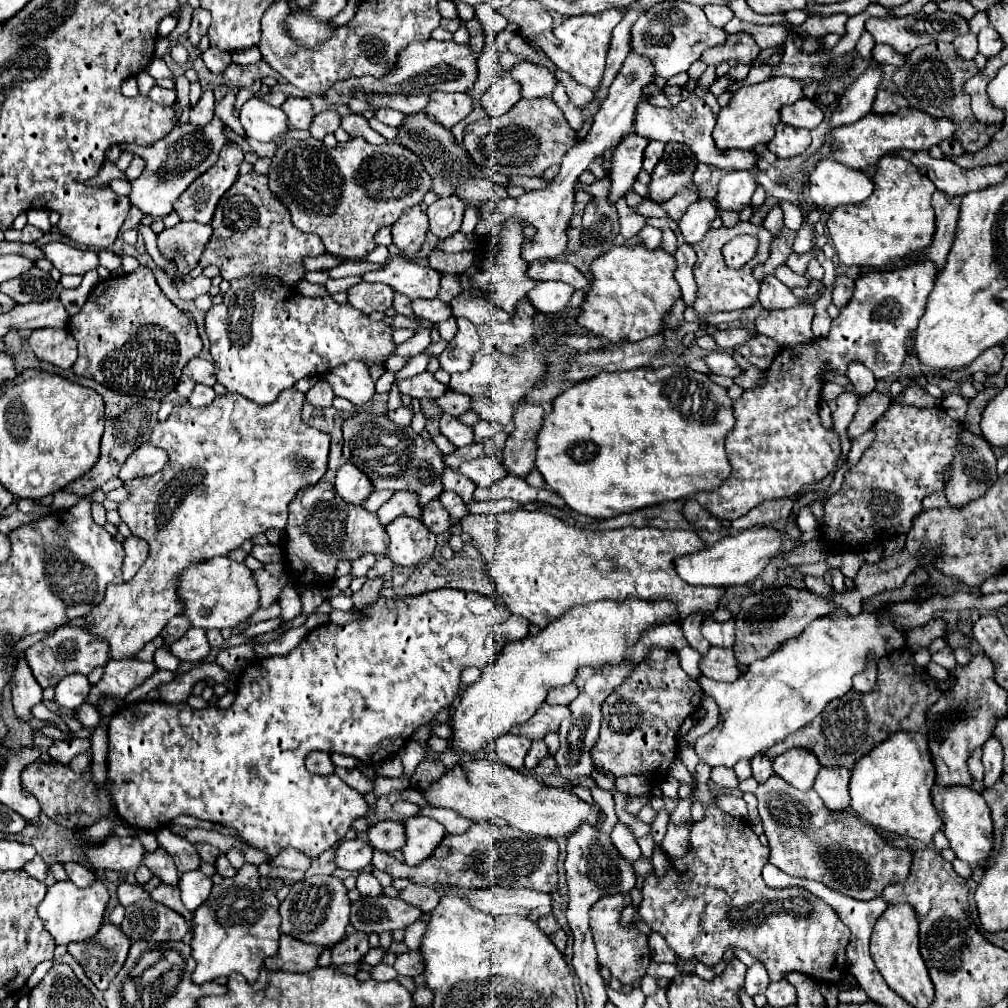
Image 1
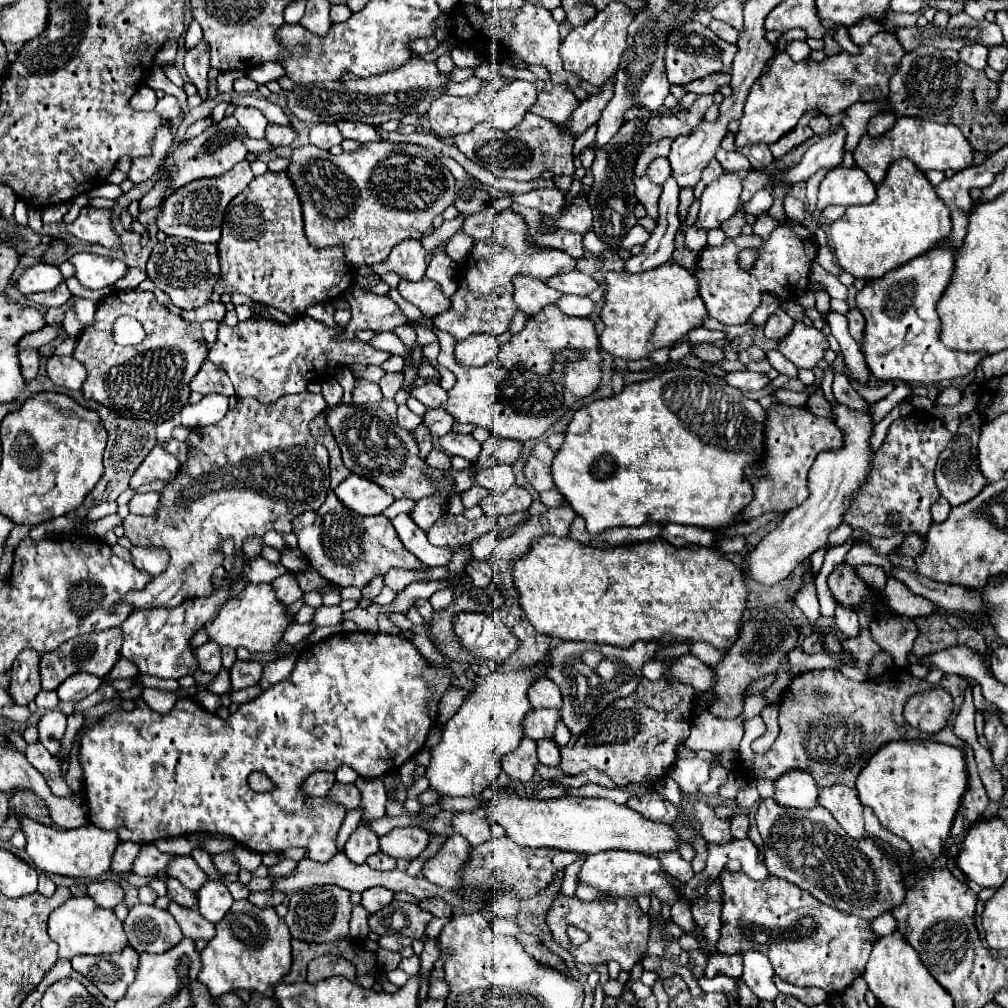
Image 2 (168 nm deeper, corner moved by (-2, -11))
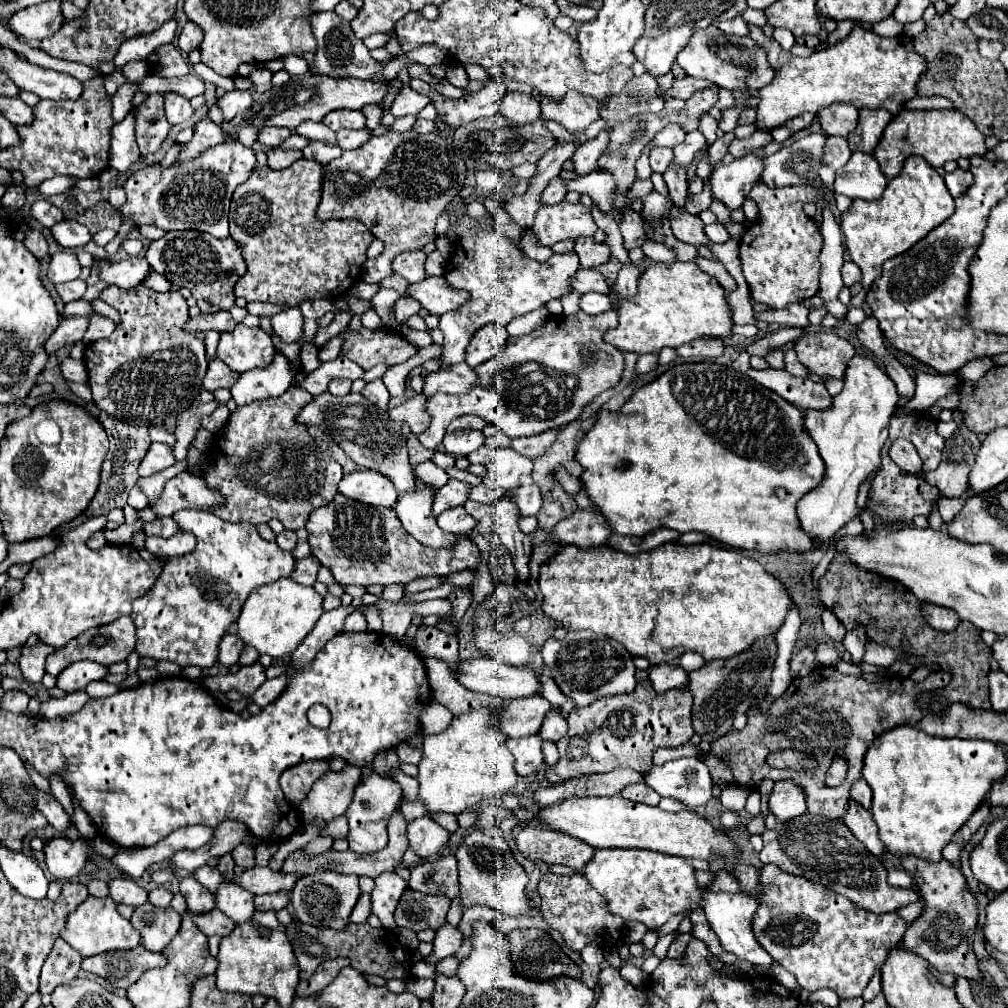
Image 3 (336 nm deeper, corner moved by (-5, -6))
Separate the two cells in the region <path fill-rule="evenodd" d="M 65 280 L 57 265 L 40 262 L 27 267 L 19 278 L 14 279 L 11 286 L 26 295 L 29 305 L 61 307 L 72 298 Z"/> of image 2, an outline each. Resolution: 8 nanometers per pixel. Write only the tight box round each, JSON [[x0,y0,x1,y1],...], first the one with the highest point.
[[11,262,65,296],[26,282,72,308]]

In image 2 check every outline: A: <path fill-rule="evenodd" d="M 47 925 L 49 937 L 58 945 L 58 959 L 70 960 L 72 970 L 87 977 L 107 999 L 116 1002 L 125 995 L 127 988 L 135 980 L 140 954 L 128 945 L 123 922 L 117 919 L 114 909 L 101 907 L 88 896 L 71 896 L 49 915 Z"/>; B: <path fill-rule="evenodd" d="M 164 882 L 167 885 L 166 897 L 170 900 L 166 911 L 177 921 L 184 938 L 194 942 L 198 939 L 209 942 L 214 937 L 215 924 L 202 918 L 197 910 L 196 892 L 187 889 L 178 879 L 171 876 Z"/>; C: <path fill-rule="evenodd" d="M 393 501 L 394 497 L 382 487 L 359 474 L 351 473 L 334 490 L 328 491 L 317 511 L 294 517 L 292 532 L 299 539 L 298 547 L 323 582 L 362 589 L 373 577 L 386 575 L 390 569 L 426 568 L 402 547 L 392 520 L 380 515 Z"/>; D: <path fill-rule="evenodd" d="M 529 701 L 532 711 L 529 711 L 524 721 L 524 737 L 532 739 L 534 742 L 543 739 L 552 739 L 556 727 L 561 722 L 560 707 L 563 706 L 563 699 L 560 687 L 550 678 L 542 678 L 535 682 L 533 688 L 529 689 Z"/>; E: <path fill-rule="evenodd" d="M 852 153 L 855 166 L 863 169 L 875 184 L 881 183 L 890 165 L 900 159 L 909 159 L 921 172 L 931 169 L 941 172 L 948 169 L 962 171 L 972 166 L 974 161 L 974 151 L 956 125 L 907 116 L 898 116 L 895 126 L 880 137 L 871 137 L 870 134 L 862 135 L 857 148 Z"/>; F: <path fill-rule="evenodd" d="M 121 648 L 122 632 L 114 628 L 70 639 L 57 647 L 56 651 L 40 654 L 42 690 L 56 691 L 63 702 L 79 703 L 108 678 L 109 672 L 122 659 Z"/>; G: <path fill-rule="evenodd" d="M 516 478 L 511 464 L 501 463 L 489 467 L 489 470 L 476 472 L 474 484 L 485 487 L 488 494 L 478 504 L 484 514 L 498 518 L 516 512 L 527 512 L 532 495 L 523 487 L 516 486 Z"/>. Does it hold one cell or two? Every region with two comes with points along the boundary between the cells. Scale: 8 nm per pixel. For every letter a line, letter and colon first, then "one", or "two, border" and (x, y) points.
A: two, border (127, 943), (117, 952), (76, 954), (69, 959)
B: two, border (170, 901), (173, 900), (183, 906), (195, 908)
C: two, border (334, 490), (334, 494), (350, 510), (364, 515), (379, 514)
D: two, border (532, 708), (553, 707), (559, 710)
E: one
F: two, border (103, 681), (94, 674), (76, 673), (69, 676), (56, 690)
G: two, border (515, 484), (503, 493), (488, 494)

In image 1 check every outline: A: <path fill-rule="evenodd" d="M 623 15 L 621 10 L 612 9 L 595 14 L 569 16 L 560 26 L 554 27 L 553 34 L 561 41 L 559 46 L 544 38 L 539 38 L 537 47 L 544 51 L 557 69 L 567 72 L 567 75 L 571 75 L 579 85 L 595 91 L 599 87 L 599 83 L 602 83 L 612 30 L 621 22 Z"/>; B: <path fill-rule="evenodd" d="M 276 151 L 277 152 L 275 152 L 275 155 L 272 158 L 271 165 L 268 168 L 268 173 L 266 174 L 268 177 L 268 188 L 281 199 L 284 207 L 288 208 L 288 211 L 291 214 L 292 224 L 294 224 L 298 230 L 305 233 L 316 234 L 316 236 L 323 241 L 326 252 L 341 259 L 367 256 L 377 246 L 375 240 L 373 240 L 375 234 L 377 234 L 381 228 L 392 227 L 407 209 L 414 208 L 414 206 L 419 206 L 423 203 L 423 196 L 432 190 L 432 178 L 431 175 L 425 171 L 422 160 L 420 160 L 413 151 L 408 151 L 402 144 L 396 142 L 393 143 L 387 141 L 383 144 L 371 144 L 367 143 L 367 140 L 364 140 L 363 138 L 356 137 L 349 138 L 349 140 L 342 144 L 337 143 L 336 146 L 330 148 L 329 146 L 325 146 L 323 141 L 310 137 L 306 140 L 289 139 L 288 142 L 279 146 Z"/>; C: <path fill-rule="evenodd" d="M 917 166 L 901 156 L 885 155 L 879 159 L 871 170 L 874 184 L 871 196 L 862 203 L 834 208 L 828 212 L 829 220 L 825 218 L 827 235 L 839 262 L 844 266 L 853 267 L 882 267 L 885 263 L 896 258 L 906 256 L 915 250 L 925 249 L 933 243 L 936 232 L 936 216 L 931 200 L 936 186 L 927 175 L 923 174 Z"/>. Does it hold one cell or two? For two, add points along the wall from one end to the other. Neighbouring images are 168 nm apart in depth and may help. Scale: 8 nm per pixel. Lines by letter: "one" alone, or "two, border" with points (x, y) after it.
A: one
B: one
C: one

